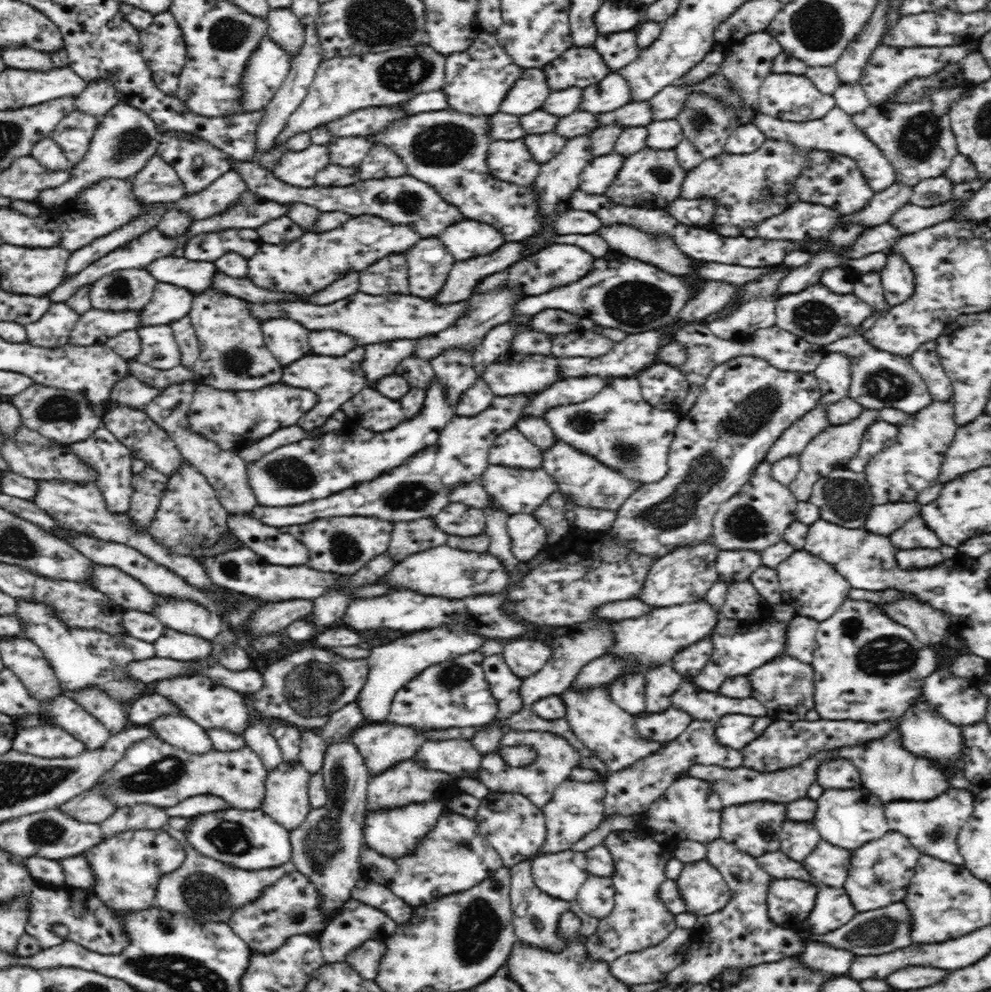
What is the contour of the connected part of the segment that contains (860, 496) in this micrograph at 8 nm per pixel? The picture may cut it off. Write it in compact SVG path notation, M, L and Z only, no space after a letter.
M848 468L834 469L824 478L817 480L809 501L820 509L820 518L851 529L862 529L874 506L871 501L870 485L864 471L856 472Z

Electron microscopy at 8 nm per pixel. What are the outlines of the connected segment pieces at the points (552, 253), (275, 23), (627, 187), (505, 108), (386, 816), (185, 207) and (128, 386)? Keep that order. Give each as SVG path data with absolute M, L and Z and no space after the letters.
M554 244L554 246L540 250L538 254L532 254L524 262L514 264L512 268L500 272L500 274L488 276L486 280L482 280L482 284L476 286L476 292L486 292L486 290L492 290L496 286L518 286L518 288L522 288L522 293L526 292L530 296L546 294L558 286L566 286L566 284L582 280L592 270L594 261L594 256L582 248L576 248L570 244Z
M291 7L272 8L267 16L267 34L278 46L296 56L304 44L304 28Z
M644 148L624 159L614 184L606 189L605 195L622 206L665 209L669 202L679 197L680 189L688 171L680 165L675 149L656 151Z
M542 68L523 69L502 100L499 112L516 117L525 116L539 110L551 92Z
M441 798L430 800L430 802L414 802L408 806L394 806L394 808L382 808L376 812L368 812L363 828L364 844L388 858L402 858L406 854L412 854L418 842L426 838L428 832L432 832L444 808L446 808L444 799Z
M230 170L201 192L175 200L172 207L189 214L194 221L206 219L224 212L247 191L246 181L242 181L240 173Z
M130 373L114 386L110 400L113 404L129 406L134 410L145 410L162 390L148 387Z

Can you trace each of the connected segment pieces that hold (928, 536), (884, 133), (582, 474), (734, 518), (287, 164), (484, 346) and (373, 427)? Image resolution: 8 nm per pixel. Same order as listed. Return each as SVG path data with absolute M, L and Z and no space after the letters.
M920 514L910 518L906 526L895 530L889 537L896 548L940 548L942 546L940 538L936 538L936 534L924 524Z
M962 82L960 84L952 84L950 87L944 85L932 89L927 95L924 95L918 102L910 102L910 104L894 104L891 102L882 104L881 106L870 105L866 107L864 112L850 116L852 123L856 128L864 133L870 141L872 141L882 154L892 162L892 167L896 171L896 183L914 187L921 181L928 178L937 178L948 170L952 159L958 154L958 143L954 133L952 133L950 118L948 117L950 107L960 96L970 94L970 82Z
M557 439L550 450L543 451L542 468L554 477L562 496L567 496L573 504L588 508L602 508L602 510L617 512L624 500L642 486L639 482L624 478L621 472L604 466L596 458L582 454L561 439Z
M764 460L742 488L723 502L713 520L713 543L722 550L763 551L783 540L791 522L795 521L797 498L788 486L774 480L771 463Z
M311 144L304 151L288 151L277 162L273 176L297 188L311 188L315 186L316 174L330 164L329 158L328 144Z
M506 322L488 330L488 334L473 351L473 368L478 371L479 379L482 379L482 372L488 364L510 351L512 339L522 327L521 324Z
M366 387L356 396L350 398L348 402L344 402L340 406L342 410L350 419L355 419L359 426L375 433L383 433L387 430L392 430L405 420L405 414L400 401L390 400L379 394L375 388Z

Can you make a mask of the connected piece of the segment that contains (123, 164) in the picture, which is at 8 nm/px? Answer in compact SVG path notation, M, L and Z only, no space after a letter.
M118 103L100 120L98 130L94 132L90 148L86 152L86 158L72 165L70 178L58 188L42 190L36 202L42 207L58 212L66 201L76 198L85 189L98 185L105 179L131 179L146 167L148 160L157 156L160 138L159 127L146 113L128 104Z

